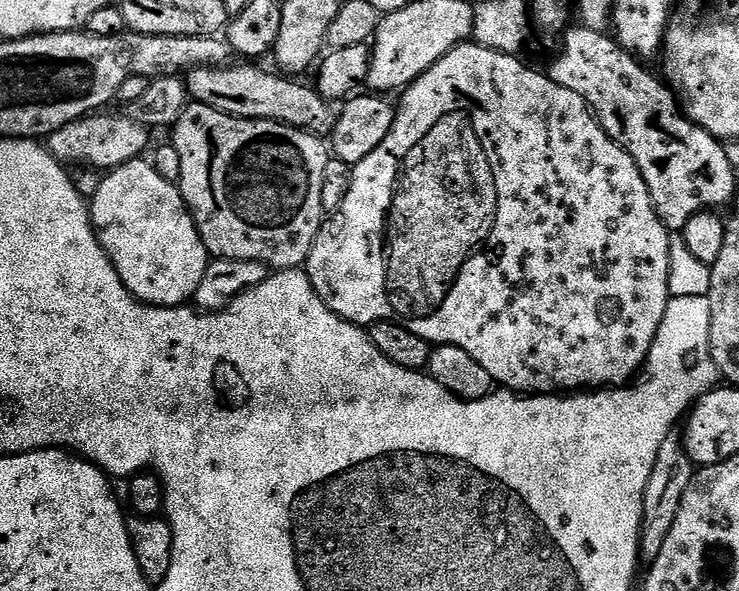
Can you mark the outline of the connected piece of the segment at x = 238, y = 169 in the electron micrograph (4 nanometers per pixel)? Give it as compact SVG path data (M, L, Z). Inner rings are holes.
M195 102L189 103L184 113L176 119L175 124L171 125L171 132L170 145L178 152L181 162L178 187L184 199L184 205L188 207L188 213L196 224L196 229L206 246L209 257L217 260L253 260L254 262L262 262L269 270L296 270L307 265L310 250L314 246L320 233L320 227L324 225L326 219L326 213L322 206L322 174L326 171L330 148L325 141L324 144L320 141L323 139L319 135L303 132L288 124L279 124L273 120L243 120L240 116L231 116L205 104Z

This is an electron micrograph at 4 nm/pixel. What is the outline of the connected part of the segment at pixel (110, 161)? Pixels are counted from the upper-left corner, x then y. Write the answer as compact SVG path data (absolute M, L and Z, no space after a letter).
M89 114L81 120L62 126L62 130L54 130L54 134L46 140L48 151L65 166L89 164L92 168L104 168L103 170L111 170L143 157L148 148L149 129L134 122L127 114L104 115L108 114Z

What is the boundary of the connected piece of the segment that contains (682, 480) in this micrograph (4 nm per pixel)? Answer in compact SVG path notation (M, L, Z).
M673 430L662 442L658 458L654 458L654 470L650 470L650 482L646 482L646 494L642 494L642 522L640 523L640 557L651 562L662 554L666 537L674 527L674 518L678 518L678 506L682 506L682 494L690 486L694 475L694 465L686 454L684 442L679 431Z

